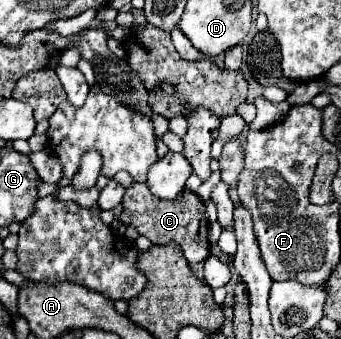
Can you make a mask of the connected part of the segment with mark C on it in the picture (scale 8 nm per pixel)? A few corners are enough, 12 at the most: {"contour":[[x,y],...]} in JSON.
{"contour":[[147,183],[125,189],[121,221],[153,245],[209,257],[205,205],[185,189],[163,201]]}

